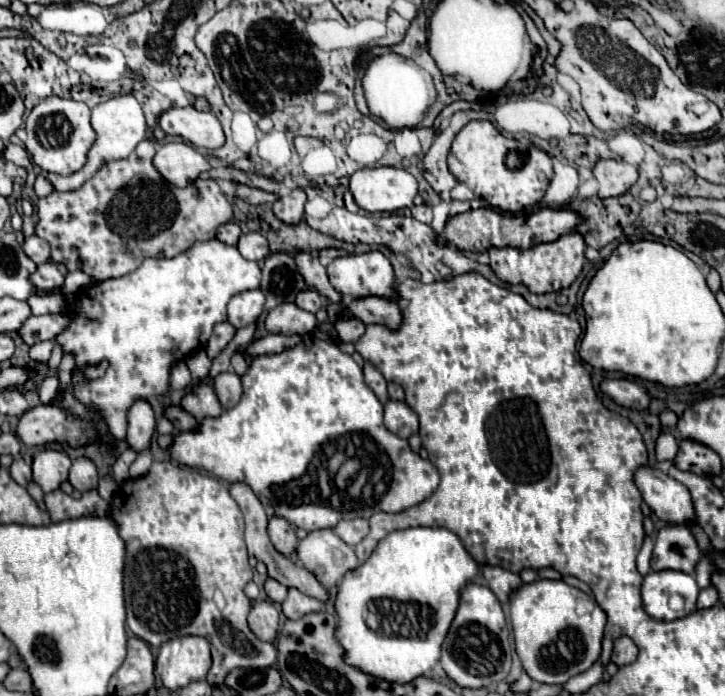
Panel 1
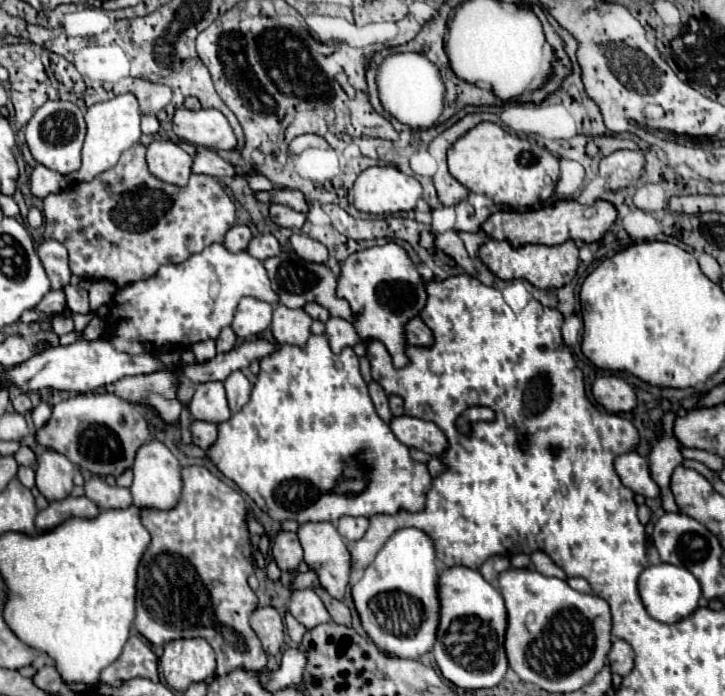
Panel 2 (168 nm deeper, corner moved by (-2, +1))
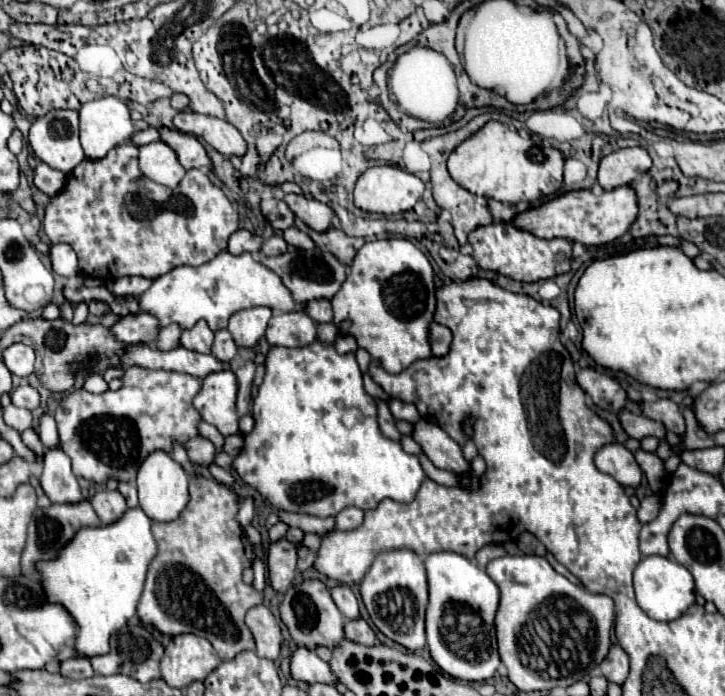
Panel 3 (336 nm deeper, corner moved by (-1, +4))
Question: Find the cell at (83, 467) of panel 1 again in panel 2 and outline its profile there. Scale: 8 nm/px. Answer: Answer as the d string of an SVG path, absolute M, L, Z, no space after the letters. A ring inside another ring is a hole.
M91 477L85 481L85 495L101 509L125 509L131 505L131 491L123 487L109 487L103 479Z

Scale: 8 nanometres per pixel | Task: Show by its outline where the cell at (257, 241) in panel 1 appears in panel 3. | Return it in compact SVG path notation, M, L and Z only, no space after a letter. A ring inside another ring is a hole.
M272 236L272 238L264 240L262 250L260 250L260 254L264 254L264 256L278 256L284 252L286 252L286 242L282 236Z

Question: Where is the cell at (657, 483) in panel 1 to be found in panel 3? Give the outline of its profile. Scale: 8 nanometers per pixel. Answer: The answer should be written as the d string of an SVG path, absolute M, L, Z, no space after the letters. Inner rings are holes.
M608 444L596 452L596 466L600 472L610 474L622 486L638 488L642 482L642 470L634 458L634 454L622 444Z

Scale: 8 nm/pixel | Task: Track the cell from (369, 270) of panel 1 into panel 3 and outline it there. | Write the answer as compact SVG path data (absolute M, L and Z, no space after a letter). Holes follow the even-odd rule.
M388 238L366 242L360 252L356 252L352 264L348 266L348 276L342 288L332 298L334 308L334 324L342 334L350 334L356 338L358 346L368 350L372 358L380 360L380 366L398 374L408 368L412 362L420 358L432 356L428 348L428 324L432 322L432 314L436 308L434 298L434 272L428 258L406 238Z

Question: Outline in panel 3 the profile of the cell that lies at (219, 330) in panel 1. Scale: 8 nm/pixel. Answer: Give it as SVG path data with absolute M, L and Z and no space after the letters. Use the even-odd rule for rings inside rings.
M218 330L216 338L214 338L214 344L212 344L212 354L222 362L230 362L236 356L236 350L238 350L238 346L232 340L230 332L228 330Z

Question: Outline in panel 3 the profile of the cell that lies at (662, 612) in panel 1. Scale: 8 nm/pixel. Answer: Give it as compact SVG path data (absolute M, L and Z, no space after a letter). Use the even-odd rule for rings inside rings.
M648 556L638 562L634 570L634 590L638 606L654 620L676 620L696 600L692 574L682 564L666 556Z

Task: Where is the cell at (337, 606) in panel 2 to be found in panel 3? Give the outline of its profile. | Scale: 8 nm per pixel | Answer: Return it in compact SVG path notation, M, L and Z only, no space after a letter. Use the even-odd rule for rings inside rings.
M362 618L346 620L346 622L344 622L344 634L346 634L346 638L356 640L358 644L368 644L368 646L378 644L372 628L370 628L370 626L366 624L366 620L362 620Z

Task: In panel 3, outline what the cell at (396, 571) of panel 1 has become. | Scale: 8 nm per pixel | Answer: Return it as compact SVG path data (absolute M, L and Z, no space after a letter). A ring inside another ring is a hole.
M404 548L404 550L380 552L360 584L360 594L374 626L386 638L398 642L410 652L426 646L424 612L428 604L428 580L424 562L414 550Z

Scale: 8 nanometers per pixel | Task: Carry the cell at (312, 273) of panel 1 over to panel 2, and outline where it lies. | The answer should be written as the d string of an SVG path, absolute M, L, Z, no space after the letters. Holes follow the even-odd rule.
M293 233L293 235L289 237L289 243L291 243L291 247L295 249L295 253L297 253L299 257L303 257L305 261L323 263L323 265L327 263L327 257L329 257L327 247L321 245L321 243L317 243L317 241L313 241L311 237L301 235L301 233Z

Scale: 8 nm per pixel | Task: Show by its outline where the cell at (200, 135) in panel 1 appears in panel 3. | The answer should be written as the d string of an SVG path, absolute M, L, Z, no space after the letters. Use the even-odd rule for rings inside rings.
M184 110L174 116L174 126L180 132L202 138L212 148L216 148L220 154L226 154L226 156L238 154L240 156L246 152L246 142L242 138L242 134L230 122L226 122L222 118Z

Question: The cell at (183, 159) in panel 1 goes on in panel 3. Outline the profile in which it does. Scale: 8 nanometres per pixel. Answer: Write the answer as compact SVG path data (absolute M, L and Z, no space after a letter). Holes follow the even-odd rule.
M162 140L160 142L150 142L146 146L140 146L140 170L144 172L146 178L150 178L150 180L154 180L158 184L170 186L170 188L176 188L180 184L180 180L184 178L184 174L186 174L186 170L178 162L178 154Z

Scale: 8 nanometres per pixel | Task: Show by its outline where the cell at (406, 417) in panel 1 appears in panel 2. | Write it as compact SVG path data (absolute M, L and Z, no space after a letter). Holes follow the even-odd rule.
M409 415L393 417L391 431L407 447L421 449L431 457L439 457L449 449L445 433L435 423L427 423L417 417L409 417Z

